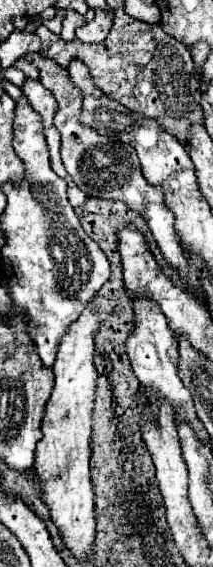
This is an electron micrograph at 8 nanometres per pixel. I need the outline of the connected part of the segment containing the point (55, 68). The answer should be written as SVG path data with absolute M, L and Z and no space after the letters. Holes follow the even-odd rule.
M28 52L22 58L26 58L34 66L38 66L40 82L54 94L54 98L58 102L54 126L58 128L58 132L62 136L62 162L66 166L66 172L74 180L74 184L78 184L86 196L106 198L106 200L122 200L130 210L134 210L136 214L146 218L148 228L150 228L164 260L178 272L180 278L188 280L188 262L182 256L182 248L180 248L178 238L172 228L174 216L162 202L162 190L156 186L150 186L144 180L136 150L132 150L128 144L120 142L118 138L106 138L106 136L98 134L96 130L80 124L78 114L82 108L82 94L72 84L68 70L60 68L56 62L48 60L48 58L42 58L38 52ZM132 164L134 164L134 170L132 170Z

